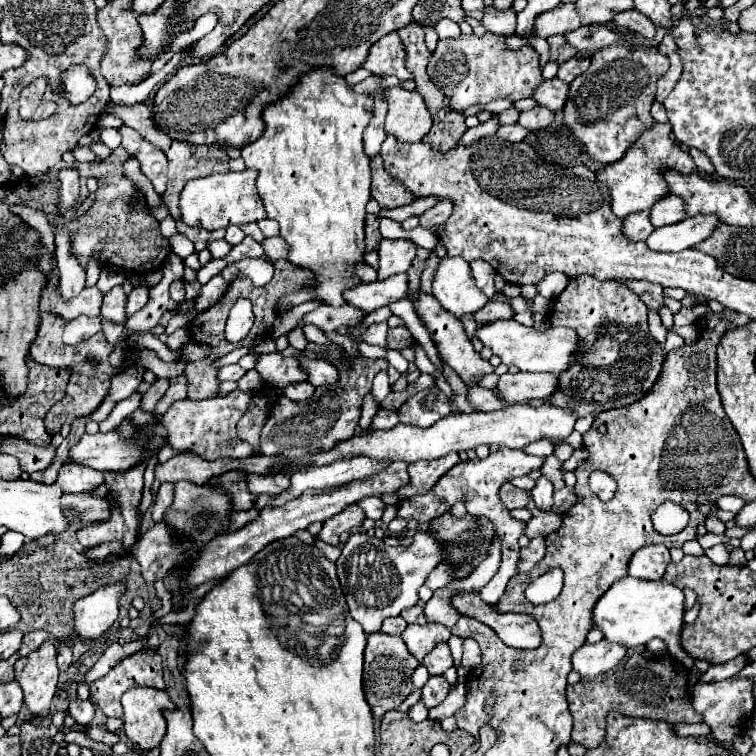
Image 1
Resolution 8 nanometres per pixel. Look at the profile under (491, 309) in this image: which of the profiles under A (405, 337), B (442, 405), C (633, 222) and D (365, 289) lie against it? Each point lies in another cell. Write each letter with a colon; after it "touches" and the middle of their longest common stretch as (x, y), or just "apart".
A: apart
B: apart
C: apart
D: apart

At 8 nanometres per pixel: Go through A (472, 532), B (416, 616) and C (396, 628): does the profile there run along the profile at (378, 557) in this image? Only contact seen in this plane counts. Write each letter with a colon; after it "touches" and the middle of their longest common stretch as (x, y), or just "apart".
A: touches (439, 543)
B: touches (408, 607)
C: touches (386, 617)

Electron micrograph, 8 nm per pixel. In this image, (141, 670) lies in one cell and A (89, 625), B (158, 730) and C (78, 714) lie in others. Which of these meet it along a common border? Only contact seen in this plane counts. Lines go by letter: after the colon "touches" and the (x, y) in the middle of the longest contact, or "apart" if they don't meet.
A: apart
B: touches (136, 687)
C: touches (93, 703)

